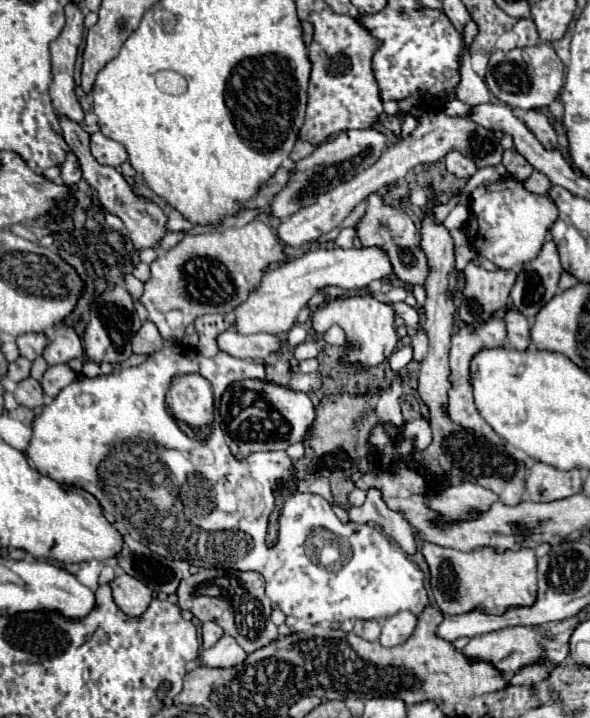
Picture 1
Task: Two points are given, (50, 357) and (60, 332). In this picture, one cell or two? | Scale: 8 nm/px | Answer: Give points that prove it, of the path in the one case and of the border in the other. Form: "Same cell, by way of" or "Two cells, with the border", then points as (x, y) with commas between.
Same cell, by way of (57, 345)

